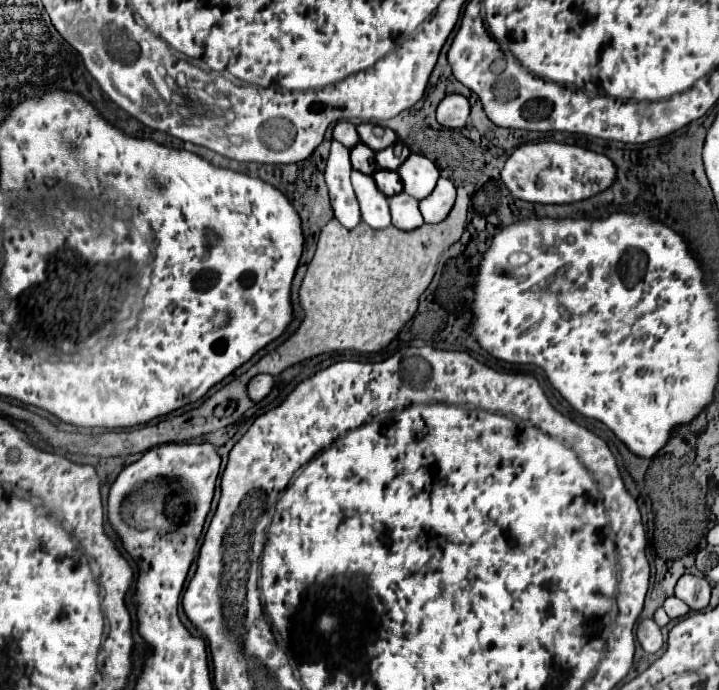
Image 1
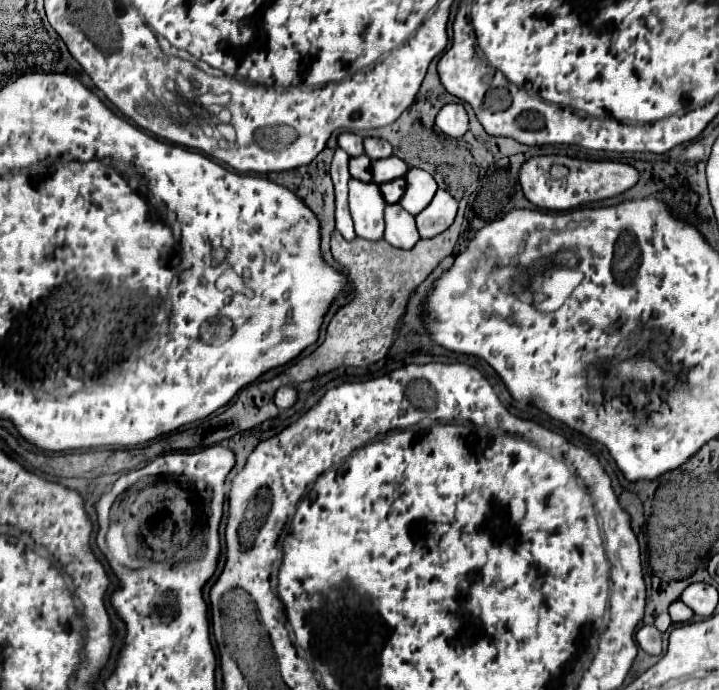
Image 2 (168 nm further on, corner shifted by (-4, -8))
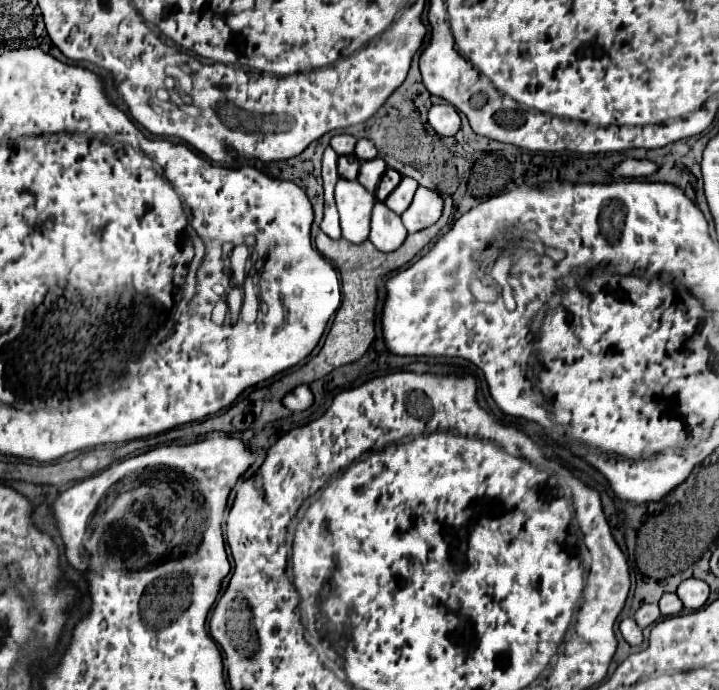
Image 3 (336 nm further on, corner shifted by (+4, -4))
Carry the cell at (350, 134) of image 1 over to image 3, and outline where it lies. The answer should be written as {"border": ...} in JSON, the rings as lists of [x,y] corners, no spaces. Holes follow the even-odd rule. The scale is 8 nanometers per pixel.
{"border":[[[345,133],[335,135],[335,137],[331,139],[331,147],[333,147],[335,153],[339,153],[339,155],[349,155],[349,153],[353,153],[355,143],[357,143],[357,139],[355,139],[353,135],[345,135]]]}

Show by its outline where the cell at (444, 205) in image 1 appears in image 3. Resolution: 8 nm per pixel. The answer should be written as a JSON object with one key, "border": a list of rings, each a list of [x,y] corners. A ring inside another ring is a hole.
{"border":[[[419,187],[417,193],[415,193],[413,203],[401,215],[401,219],[403,219],[403,225],[409,233],[417,233],[417,231],[437,223],[439,217],[441,217],[441,211],[443,211],[441,195],[433,189]]]}

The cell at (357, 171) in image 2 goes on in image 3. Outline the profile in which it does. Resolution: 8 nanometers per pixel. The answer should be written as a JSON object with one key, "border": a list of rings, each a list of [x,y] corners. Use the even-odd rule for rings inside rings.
{"border":[[[355,153],[351,155],[343,155],[339,157],[339,175],[343,179],[357,179],[357,173],[359,173],[359,157]]]}

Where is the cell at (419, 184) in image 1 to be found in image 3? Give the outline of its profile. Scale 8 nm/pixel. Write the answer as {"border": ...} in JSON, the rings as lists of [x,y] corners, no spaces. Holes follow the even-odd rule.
{"border":[[[403,177],[401,183],[397,185],[397,189],[385,199],[385,205],[387,205],[391,211],[395,211],[397,215],[401,215],[401,213],[411,205],[417,187],[419,187],[419,183],[417,183],[413,177]]]}

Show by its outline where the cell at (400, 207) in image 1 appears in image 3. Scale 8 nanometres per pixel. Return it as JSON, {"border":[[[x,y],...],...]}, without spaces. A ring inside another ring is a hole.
{"border":[[[377,201],[373,207],[369,239],[381,251],[393,251],[393,249],[401,247],[403,241],[407,239],[407,229],[403,227],[401,217],[397,213],[393,213],[381,201]]]}

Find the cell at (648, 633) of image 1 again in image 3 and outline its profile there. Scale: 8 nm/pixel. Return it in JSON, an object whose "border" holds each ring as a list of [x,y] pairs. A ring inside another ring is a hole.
{"border":[[[623,619],[619,625],[619,631],[629,645],[641,645],[643,643],[643,631],[641,631],[641,627],[637,627],[635,619]]]}

